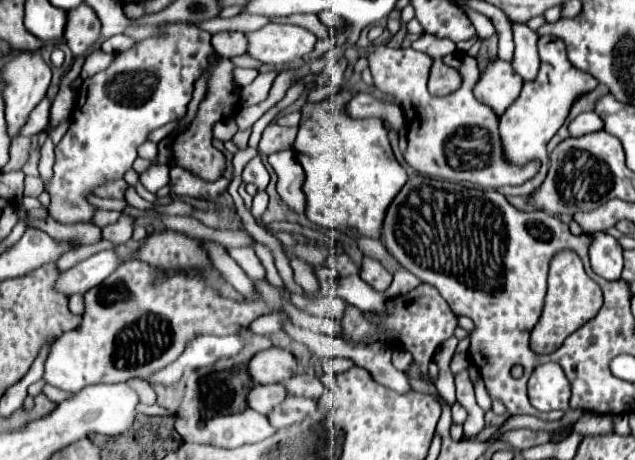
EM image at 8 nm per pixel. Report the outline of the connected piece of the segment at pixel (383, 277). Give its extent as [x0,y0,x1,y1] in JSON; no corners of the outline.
[360,257,392,291]

